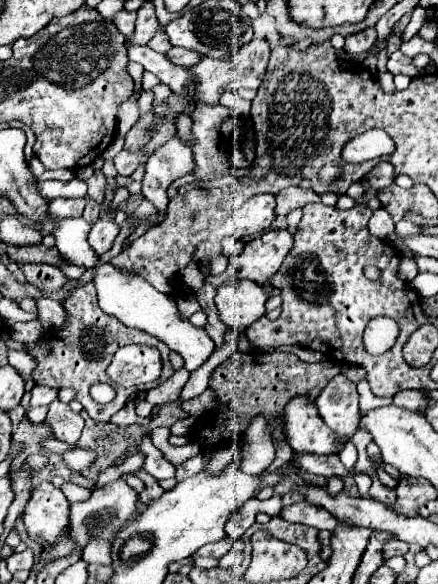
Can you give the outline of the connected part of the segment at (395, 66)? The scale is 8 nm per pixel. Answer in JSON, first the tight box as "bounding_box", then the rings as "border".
{"bounding_box":[388,50,422,78],"border":[[[400,50],[390,54],[390,58],[388,58],[388,72],[392,72],[392,74],[406,74],[410,78],[416,78],[416,76],[422,74],[422,70],[418,70],[412,64],[412,58],[404,56]]]}

